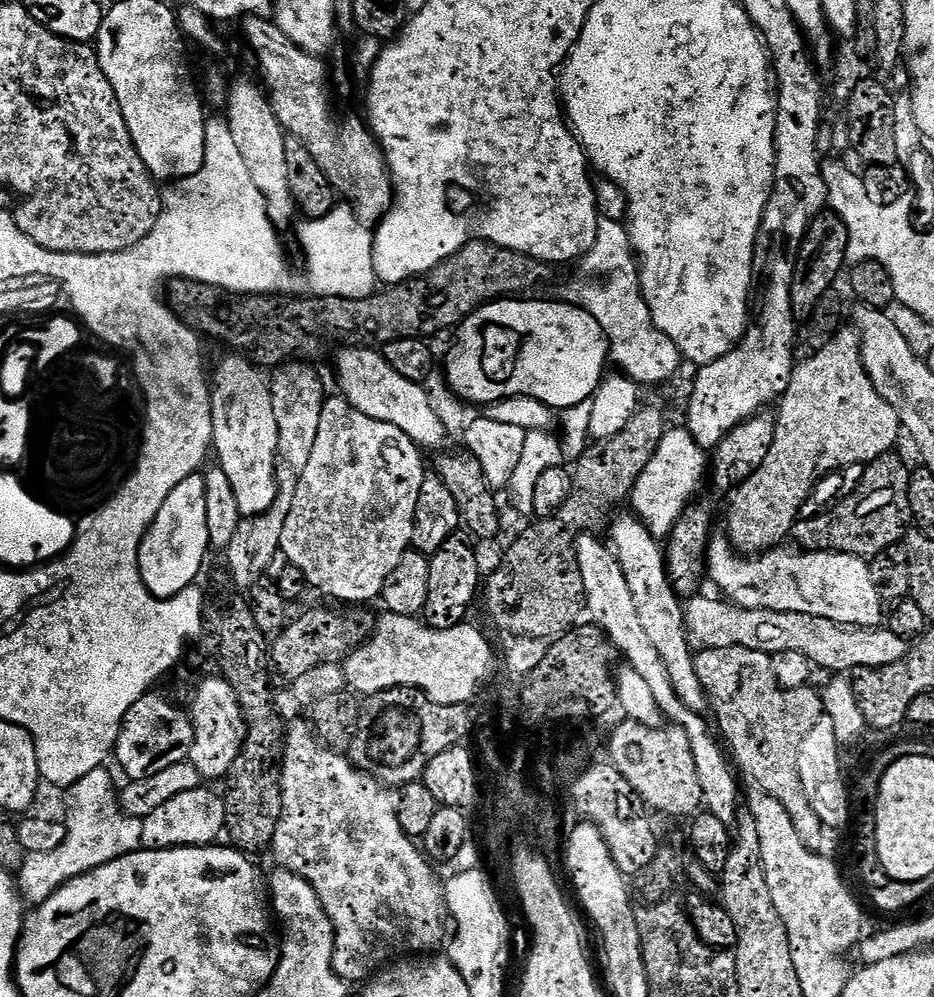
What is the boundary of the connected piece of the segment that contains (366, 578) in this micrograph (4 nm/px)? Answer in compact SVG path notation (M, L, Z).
M335 394L336 396L329 395L325 399L324 405L322 406L322 422L318 422L318 439L314 441L314 450L310 450L310 462L306 466L306 471L302 473L302 482L298 482L298 491L294 493L294 506L290 506L290 514L286 517L286 526L282 526L282 542L280 543L280 551L283 559L288 559L287 563L291 567L302 570L302 574L306 574L309 585L313 589L316 588L324 596L333 596L336 600L345 600L348 604L364 604L367 600L372 600L381 595L384 591L384 583L386 578L390 578L390 574L394 574L394 566L398 566L398 562L402 562L402 554L406 554L412 548L412 534L414 532L414 510L418 506L418 490L422 490L422 482L426 475L426 469L424 469L424 460L421 449L418 445L412 441L406 434L402 434L402 430L398 430L398 426L390 426L386 422L378 422L378 418L370 418L366 414L362 414L362 410L358 410L354 406L350 406L350 402L344 399L343 395Z

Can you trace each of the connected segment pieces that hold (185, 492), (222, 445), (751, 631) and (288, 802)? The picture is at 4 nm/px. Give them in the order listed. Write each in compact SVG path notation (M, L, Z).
M197 474L178 482L178 486L170 490L170 498L162 502L162 510L158 510L154 522L148 527L138 554L142 582L150 594L159 600L177 596L182 590L197 583L196 575L208 552L210 553L206 530L206 486L203 475Z
M228 354L224 361L213 371L210 376L210 391L212 394L212 448L214 456L217 456L218 467L226 474L226 478L230 478L230 490L234 490L234 498L238 502L238 510L241 517L261 516L266 510L270 510L270 506L274 506L274 498L276 497L276 451L278 450L278 421L274 418L274 402L272 401L272 390L269 381L266 379L265 373L261 371L257 365L253 364L247 356L243 354Z
M697 594L683 605L684 630L688 633L688 643L693 649L705 648L745 648L775 654L782 650L795 650L798 654L806 654L817 669L825 668L828 674L851 674L858 668L885 668L898 662L910 651L909 641L898 638L887 626L859 628L849 624L839 624L830 618L818 618L814 614L794 614L782 610L766 610L765 608L740 608L723 598L711 600L705 594Z
M307 719L294 721L289 728L287 725L284 732L284 762L280 765L280 794L282 796L280 821L278 822L278 830L272 839L271 855L276 855L277 861L275 863L279 867L285 868L287 872L298 874L303 880L310 882L314 894L318 894L318 898L330 918L332 928L336 932L334 962L332 965L344 981L367 981L381 971L385 965L397 958L412 958L417 954L432 954L439 949L436 947L440 943L440 947L445 943L444 920L446 924L446 905L444 902L444 884L442 880L436 877L436 872L432 869L435 867L418 847L417 841L402 830L402 826L398 822L396 801L393 793L385 785L379 784L370 774L360 771L347 755L341 754L337 749L329 748L327 744L323 744L319 736L312 731Z

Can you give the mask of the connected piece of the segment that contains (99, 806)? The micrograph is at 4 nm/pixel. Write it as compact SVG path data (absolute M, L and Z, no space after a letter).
M105 767L95 768L94 771L89 772L84 778L79 779L78 782L63 791L64 815L62 815L62 818L67 826L65 841L56 850L46 853L27 853L25 855L18 873L18 891L27 903L29 900L29 905L45 904L57 890L64 884L70 883L74 878L141 849L142 830L144 829L143 819L138 816L126 815L121 810L119 791L117 785L114 786L108 771L109 769Z

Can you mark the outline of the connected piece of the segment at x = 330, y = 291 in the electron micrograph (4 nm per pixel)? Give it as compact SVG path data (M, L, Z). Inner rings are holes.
M337 203L330 214L326 214L317 220L309 219L308 224L300 228L300 248L308 259L308 284L313 288L317 297L321 296L345 296L346 298L358 298L370 296L377 291L378 281L374 270L374 254L372 253L373 233L365 225L358 222L358 218L352 213L347 203Z

